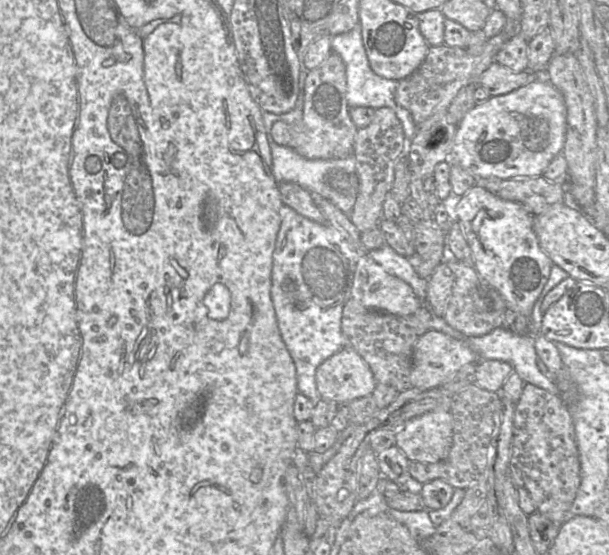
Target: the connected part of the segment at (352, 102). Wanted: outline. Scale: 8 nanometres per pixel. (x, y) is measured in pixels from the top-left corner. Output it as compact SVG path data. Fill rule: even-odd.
M359 25L348 32L333 36L331 49L332 53L336 53L342 58L346 67L347 99L350 107L363 106L374 110L381 107L388 107L396 114L402 124L405 134L403 156L406 157L406 161L408 160L409 164L409 146L416 131L416 123L414 122L410 112L396 103L395 93L398 81L383 78L372 70L363 45Z

